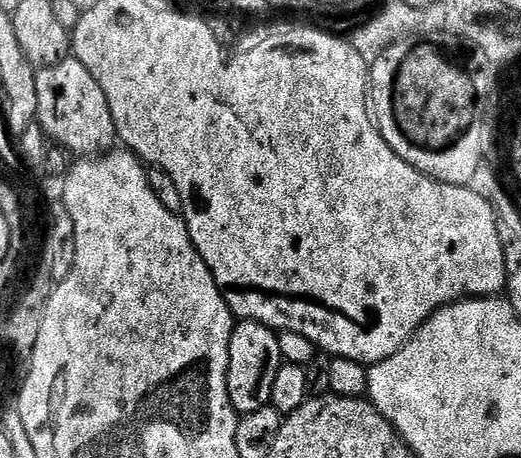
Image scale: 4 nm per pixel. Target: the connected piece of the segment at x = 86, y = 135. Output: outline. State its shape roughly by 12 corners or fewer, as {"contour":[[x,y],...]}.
{"contour":[[83,62],[37,72],[37,126],[78,157],[107,150],[108,104]]}

